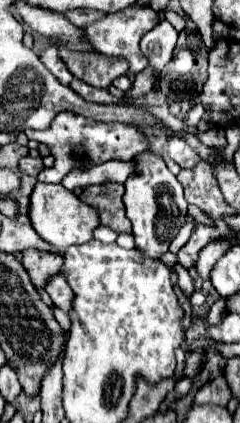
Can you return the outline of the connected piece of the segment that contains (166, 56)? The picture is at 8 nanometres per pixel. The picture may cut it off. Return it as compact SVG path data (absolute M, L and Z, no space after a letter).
M168 20L158 22L150 32L144 34L140 42L140 50L148 58L148 66L156 74L160 74L164 66L170 62L172 50L176 46L176 38L178 38L178 30Z

